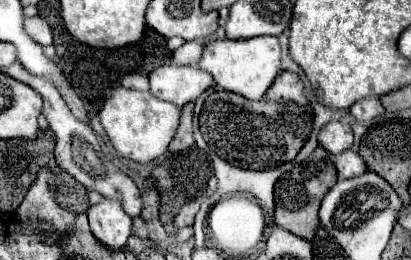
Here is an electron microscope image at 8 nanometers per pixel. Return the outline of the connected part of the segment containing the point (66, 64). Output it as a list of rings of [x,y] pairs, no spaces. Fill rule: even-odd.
[[[58,26],[54,32],[54,46],[56,46],[54,60],[60,62],[58,66],[64,70],[68,82],[74,86],[76,94],[82,98],[82,102],[90,114],[94,114],[102,108],[104,100],[114,92],[114,88],[118,86],[118,80],[126,72],[150,74],[154,68],[172,62],[172,58],[170,58],[172,52],[166,46],[166,38],[162,38],[152,28],[146,28],[144,36],[132,46],[124,46],[124,48],[116,48],[116,50],[100,50],[100,48],[90,48],[90,46],[80,44],[62,26]]]

